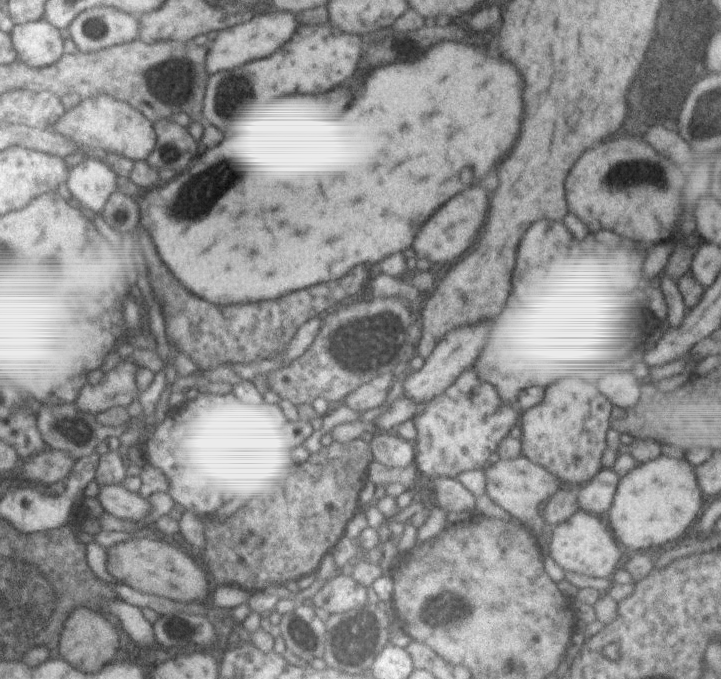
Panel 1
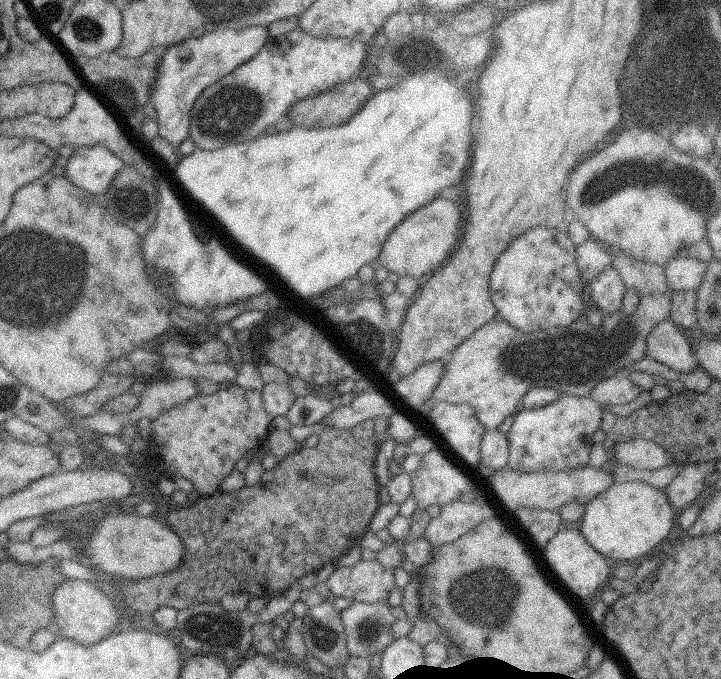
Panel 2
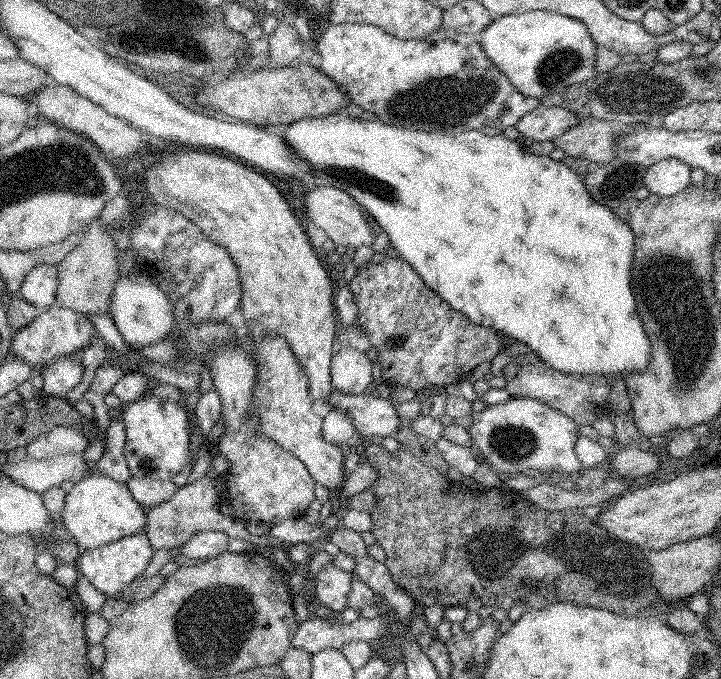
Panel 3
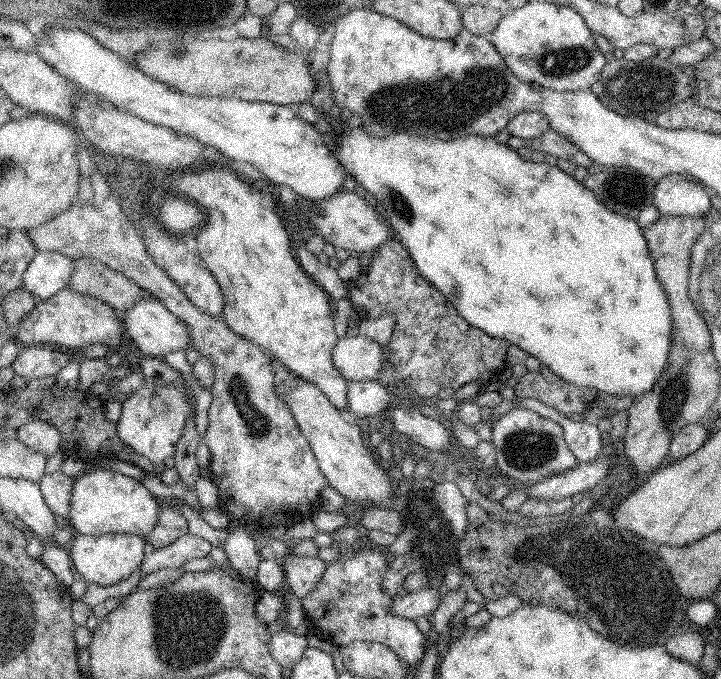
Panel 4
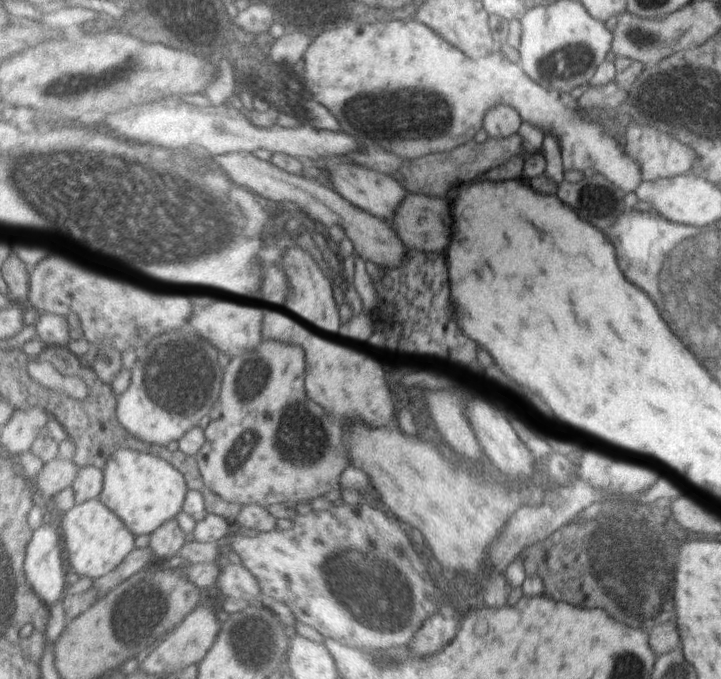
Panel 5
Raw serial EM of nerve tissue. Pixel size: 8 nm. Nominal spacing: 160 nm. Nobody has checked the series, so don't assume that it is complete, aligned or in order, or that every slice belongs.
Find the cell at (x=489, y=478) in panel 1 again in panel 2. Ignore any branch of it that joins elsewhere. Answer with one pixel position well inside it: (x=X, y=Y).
(x=509, y=490)

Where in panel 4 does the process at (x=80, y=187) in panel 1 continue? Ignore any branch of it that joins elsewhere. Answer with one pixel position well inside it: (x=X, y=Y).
(x=675, y=196)

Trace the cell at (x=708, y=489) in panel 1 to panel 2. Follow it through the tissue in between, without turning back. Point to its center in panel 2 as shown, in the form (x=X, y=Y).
(x=690, y=485)

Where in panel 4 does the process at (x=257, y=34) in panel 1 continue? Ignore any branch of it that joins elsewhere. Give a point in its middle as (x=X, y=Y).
(x=545, y=44)

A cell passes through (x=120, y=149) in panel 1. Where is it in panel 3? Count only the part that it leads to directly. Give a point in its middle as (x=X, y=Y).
(x=545, y=122)

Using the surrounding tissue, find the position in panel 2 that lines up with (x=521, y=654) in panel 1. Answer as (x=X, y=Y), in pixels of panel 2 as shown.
(x=537, y=639)

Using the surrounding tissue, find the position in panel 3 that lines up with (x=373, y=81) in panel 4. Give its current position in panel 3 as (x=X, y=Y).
(x=362, y=89)

